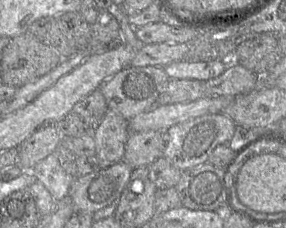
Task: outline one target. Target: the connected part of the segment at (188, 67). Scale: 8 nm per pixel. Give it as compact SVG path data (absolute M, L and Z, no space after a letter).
M212 60L202 62L176 61L164 67L164 71L170 79L200 80L219 77L228 67L230 61Z

